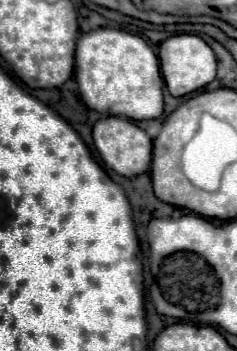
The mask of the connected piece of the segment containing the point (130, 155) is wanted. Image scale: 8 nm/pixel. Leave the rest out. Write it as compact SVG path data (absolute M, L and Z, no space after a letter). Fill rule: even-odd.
M104 117L94 125L92 135L94 135L94 145L96 145L98 153L100 153L100 157L118 175L136 177L136 175L142 175L142 173L146 173L150 169L152 139L148 137L146 131L142 131L132 121L122 119L122 117Z

